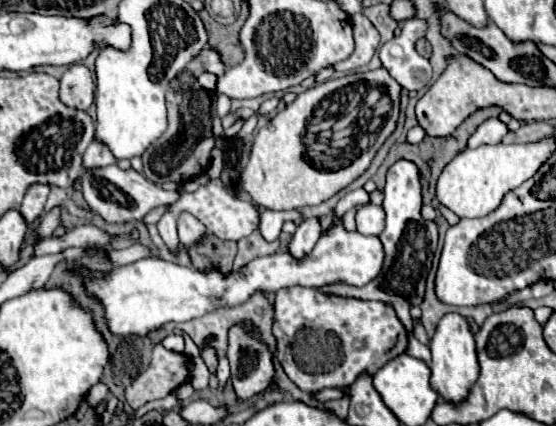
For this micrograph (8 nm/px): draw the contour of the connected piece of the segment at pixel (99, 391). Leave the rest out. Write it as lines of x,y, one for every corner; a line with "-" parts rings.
97,383
97,385
93,385
93,387
89,389
89,393
87,393
87,403
89,403
91,407
97,407
99,403
106,401
107,395
109,395
109,387
103,385
103,383

